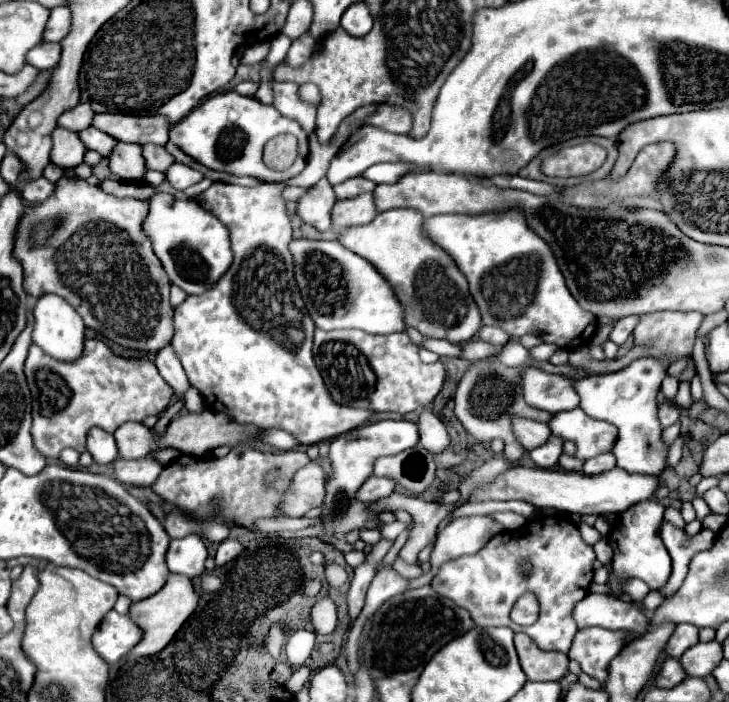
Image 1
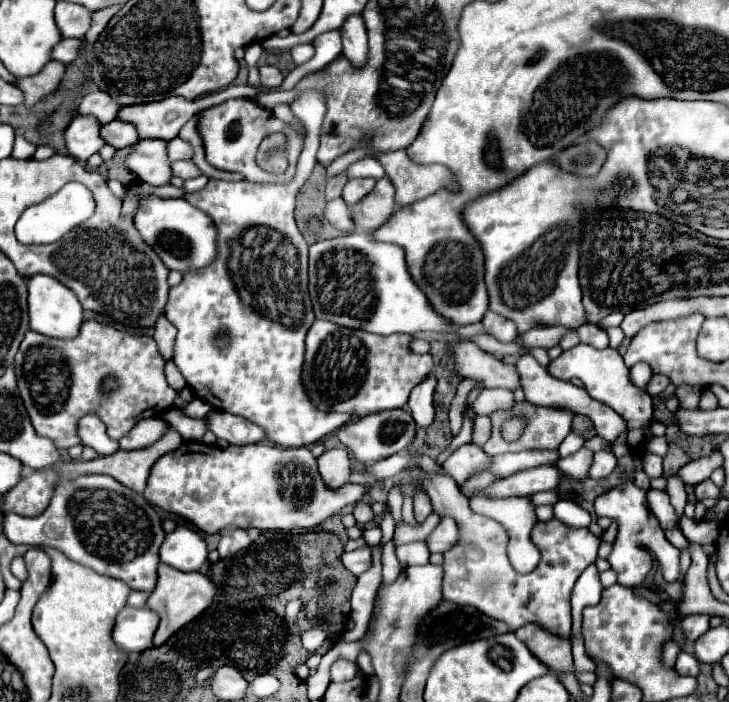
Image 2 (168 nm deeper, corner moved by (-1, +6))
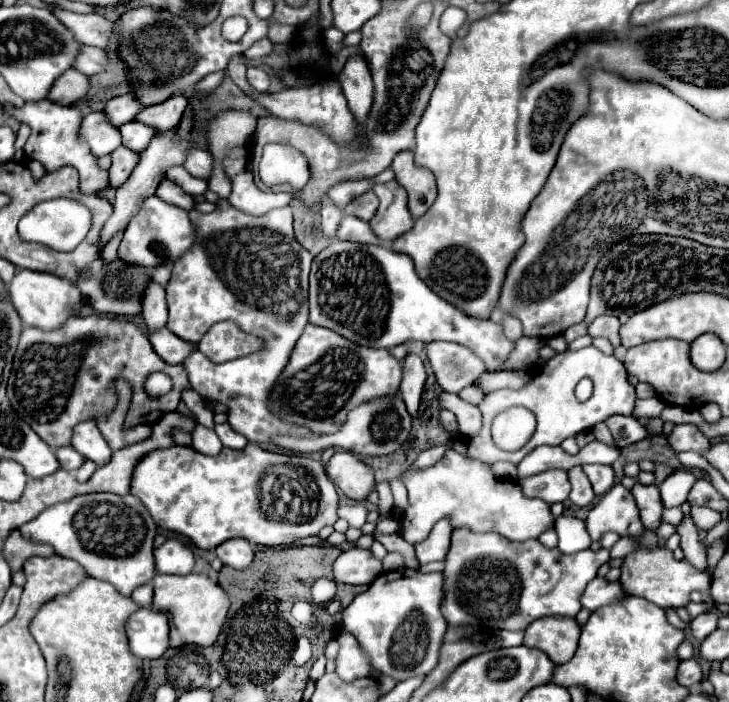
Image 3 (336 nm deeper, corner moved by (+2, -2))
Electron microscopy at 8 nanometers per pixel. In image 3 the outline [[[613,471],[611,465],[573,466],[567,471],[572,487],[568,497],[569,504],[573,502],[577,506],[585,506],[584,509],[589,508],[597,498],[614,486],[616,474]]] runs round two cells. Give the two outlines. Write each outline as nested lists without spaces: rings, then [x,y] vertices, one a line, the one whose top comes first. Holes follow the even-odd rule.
[[[584,464],[582,468],[587,474],[597,498],[606,494],[614,486],[616,474],[611,465]]]
[[[573,466],[567,471],[567,474],[572,487],[568,497],[569,504],[573,502],[577,506],[585,506],[584,509],[589,508],[597,497],[582,466]]]

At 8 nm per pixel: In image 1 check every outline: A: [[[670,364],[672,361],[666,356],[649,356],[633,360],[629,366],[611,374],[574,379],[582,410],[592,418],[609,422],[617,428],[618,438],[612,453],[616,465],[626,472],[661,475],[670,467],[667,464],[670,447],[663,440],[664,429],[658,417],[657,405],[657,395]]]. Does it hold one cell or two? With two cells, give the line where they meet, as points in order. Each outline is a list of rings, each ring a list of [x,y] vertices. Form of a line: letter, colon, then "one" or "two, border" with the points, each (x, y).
A: one

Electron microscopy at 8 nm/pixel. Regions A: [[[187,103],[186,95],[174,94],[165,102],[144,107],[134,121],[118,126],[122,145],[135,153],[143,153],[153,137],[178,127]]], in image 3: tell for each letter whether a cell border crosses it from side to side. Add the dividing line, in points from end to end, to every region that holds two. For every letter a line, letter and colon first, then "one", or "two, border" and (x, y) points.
A: two, border (134, 121), (140, 121), (150, 126), (154, 130), (155, 136)

